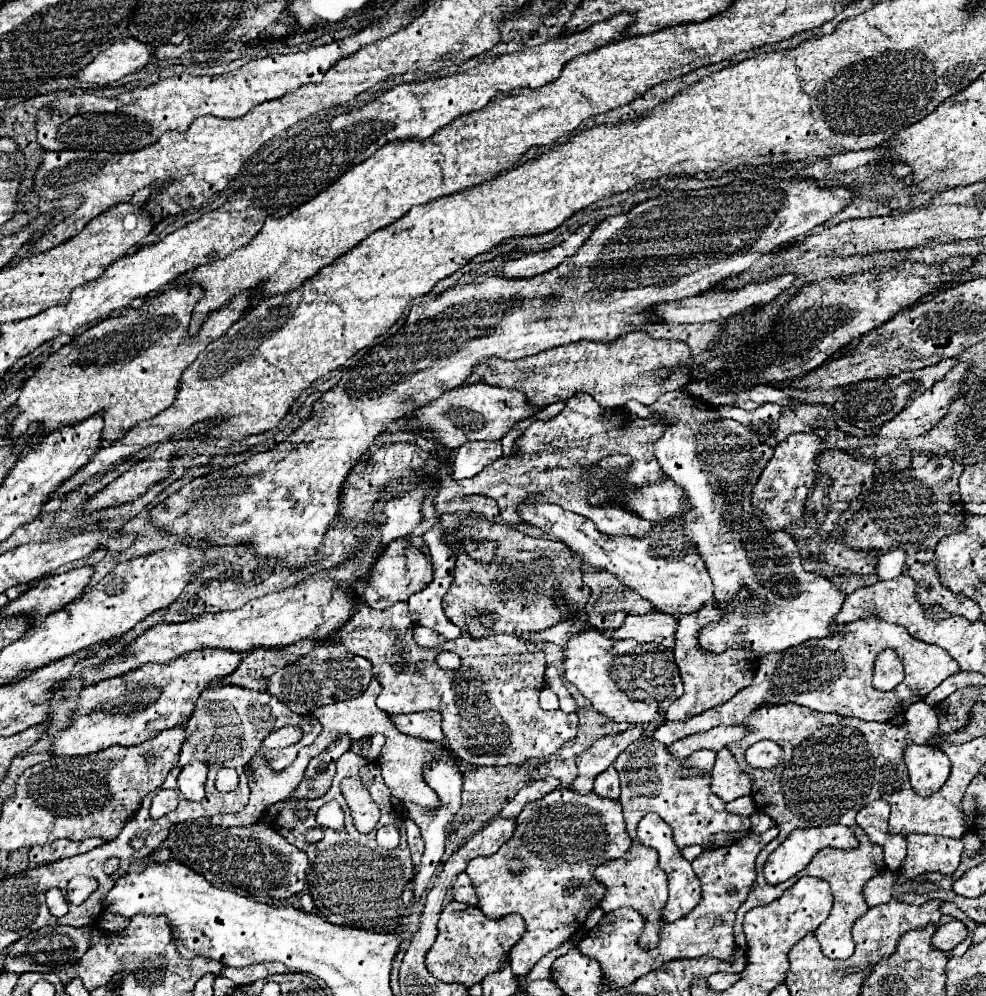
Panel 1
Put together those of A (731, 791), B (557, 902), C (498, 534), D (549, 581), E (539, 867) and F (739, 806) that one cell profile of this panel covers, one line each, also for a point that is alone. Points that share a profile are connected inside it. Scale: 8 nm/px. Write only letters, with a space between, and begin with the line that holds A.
A
B E
C D
F

